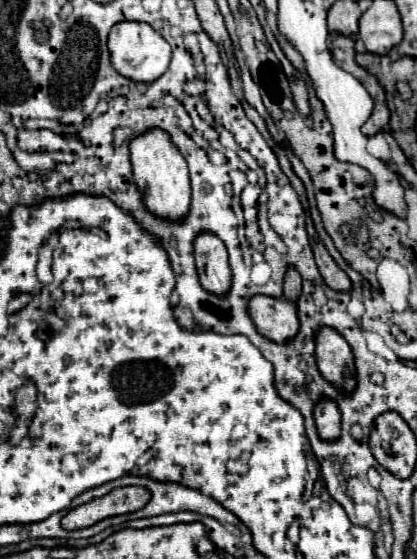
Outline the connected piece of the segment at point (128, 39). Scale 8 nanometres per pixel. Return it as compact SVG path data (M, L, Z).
M124 21L124 23L114 25L110 31L110 37L108 37L108 49L110 49L110 57L112 57L112 67L122 77L128 77L134 83L156 81L168 69L170 59L172 59L170 45L148 23Z

